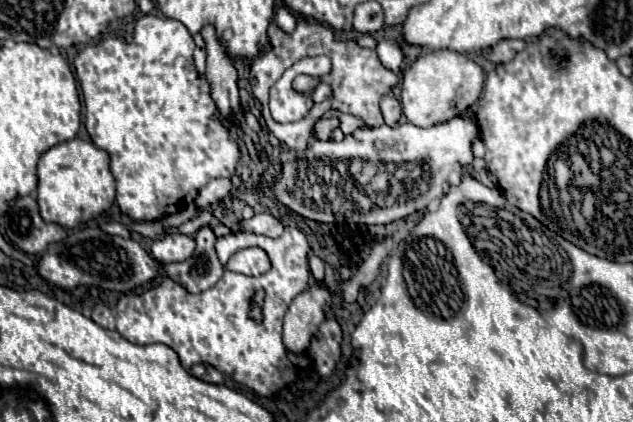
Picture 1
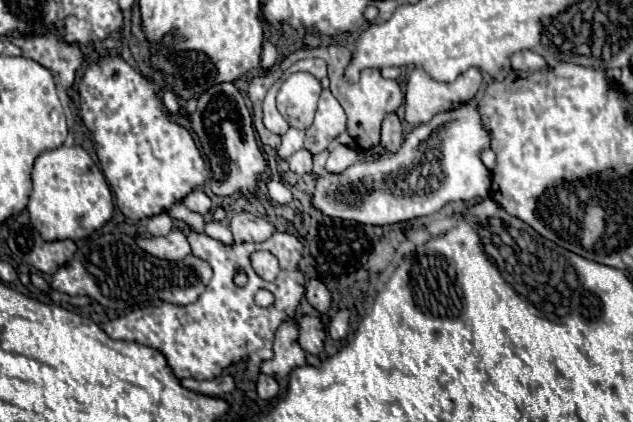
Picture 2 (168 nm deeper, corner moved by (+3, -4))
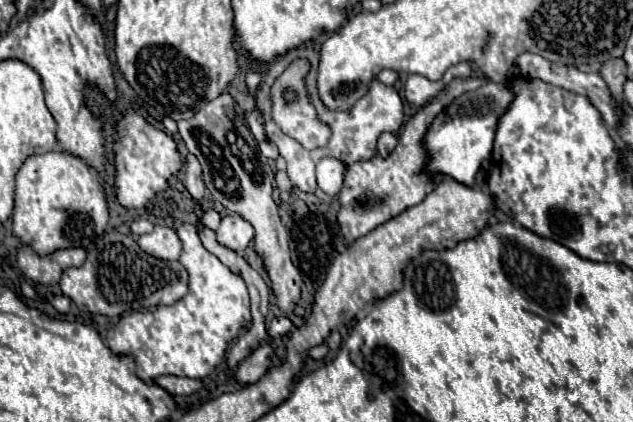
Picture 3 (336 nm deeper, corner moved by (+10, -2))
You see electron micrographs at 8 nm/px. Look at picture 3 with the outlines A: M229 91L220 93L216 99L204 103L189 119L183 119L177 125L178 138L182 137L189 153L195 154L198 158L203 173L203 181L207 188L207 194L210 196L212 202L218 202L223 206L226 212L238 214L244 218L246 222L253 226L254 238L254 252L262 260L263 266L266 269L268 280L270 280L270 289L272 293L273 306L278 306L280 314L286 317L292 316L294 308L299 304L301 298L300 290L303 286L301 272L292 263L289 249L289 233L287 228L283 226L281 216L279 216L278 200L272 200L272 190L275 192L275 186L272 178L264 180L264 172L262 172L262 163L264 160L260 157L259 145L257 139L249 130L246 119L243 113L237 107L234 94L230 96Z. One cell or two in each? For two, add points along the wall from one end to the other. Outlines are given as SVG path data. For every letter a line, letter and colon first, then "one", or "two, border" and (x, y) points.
A: one

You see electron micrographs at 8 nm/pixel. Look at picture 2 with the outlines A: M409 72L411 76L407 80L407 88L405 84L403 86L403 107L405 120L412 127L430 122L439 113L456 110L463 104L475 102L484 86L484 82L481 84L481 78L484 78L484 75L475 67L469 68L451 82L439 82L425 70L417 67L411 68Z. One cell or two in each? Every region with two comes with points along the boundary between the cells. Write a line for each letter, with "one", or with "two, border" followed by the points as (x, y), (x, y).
A: one

